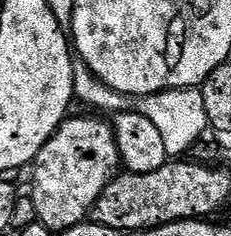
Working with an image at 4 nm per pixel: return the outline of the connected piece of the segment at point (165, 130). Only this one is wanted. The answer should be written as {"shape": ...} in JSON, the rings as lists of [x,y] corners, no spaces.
{"shape":[[[83,62],[73,63],[72,73],[74,74],[72,94],[77,101],[82,100],[90,107],[98,108],[102,111],[99,113],[102,114],[115,114],[133,109],[141,112],[154,122],[156,129],[159,129],[169,157],[180,158],[183,157],[180,156],[183,152],[184,154],[191,153],[195,141],[199,139],[203,131],[210,128],[200,88],[165,88],[164,91],[156,92],[152,96],[137,99],[134,96],[126,96],[122,92],[116,92],[110,86],[103,84]]]}

